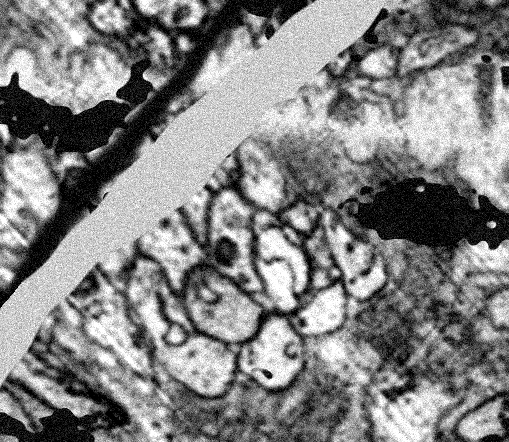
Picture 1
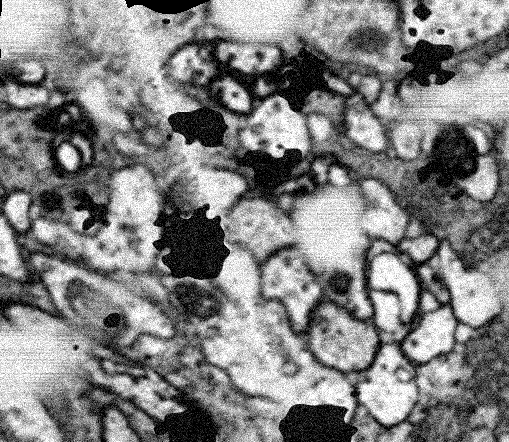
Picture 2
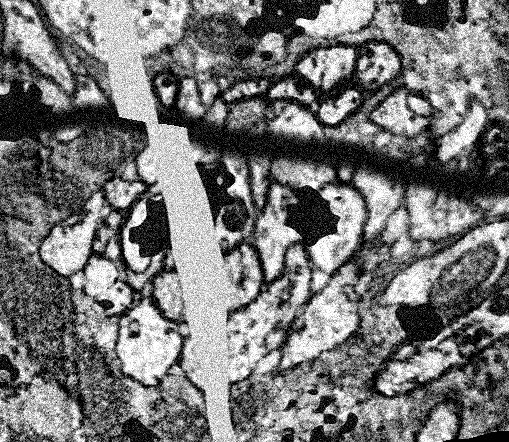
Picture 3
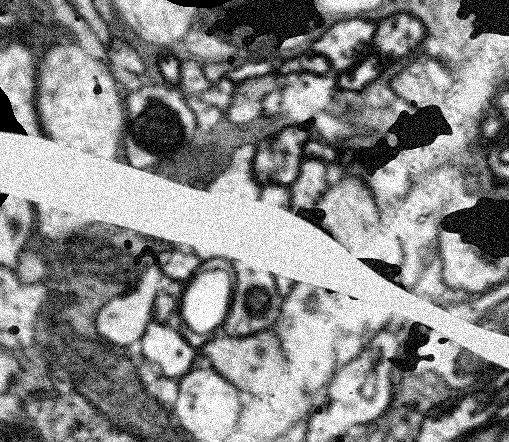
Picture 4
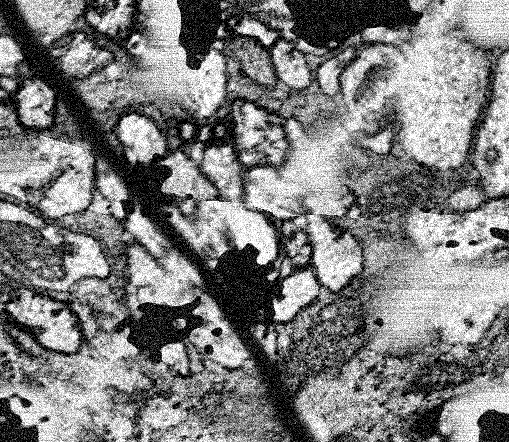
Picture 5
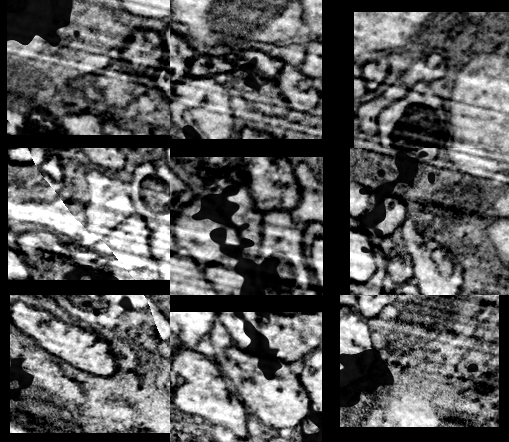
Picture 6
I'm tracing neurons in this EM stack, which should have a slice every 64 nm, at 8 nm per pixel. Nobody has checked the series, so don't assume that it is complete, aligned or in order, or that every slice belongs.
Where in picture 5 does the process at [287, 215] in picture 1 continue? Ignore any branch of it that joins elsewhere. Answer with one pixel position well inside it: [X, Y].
[326, 207]

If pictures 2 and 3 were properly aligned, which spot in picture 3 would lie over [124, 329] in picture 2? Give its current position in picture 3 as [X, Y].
[441, 291]

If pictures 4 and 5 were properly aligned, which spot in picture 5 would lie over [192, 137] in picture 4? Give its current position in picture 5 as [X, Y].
[345, 101]

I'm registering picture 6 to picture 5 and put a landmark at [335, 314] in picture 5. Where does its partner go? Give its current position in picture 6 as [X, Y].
[421, 305]

